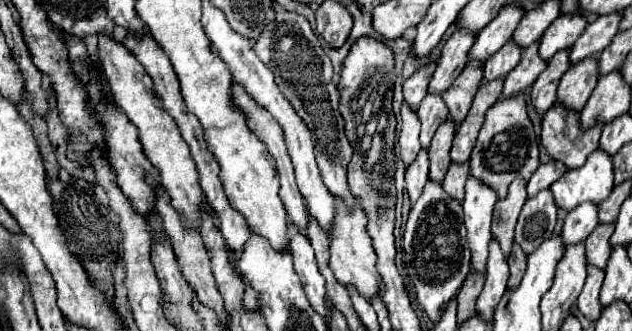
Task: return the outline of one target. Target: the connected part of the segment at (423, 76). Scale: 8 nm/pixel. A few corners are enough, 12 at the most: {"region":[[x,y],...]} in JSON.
{"region":[[435,62],[425,64],[403,84],[403,102],[415,110],[427,94]]}

